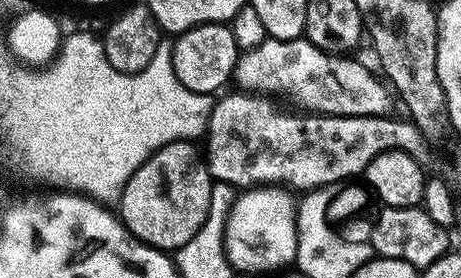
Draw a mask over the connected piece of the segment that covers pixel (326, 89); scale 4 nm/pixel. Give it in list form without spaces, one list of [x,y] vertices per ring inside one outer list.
[[[307,37],[299,39],[264,39],[262,45],[243,52],[236,60],[234,79],[241,88],[253,93],[276,93],[282,91],[298,103],[302,103],[309,112],[321,115],[382,115],[391,116],[394,95],[389,84],[375,70],[355,63],[352,57],[329,55],[318,49]]]

